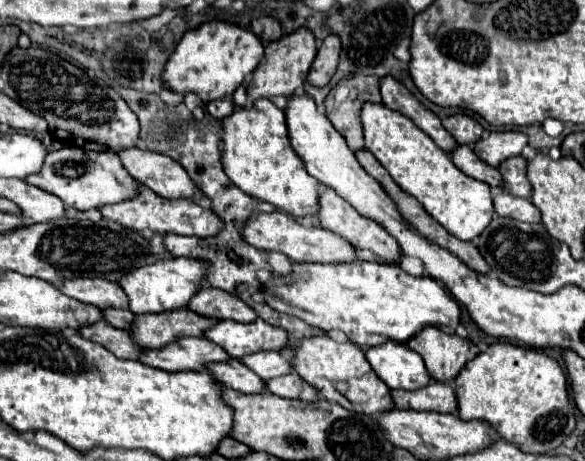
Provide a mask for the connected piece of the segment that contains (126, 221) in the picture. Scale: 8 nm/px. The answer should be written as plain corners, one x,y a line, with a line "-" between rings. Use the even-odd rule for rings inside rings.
137,186
137,196
131,200
123,200
119,204
111,204
111,206
99,206
97,208
105,218
119,222
125,228
143,232
143,230
153,230
159,234
167,234
167,232
175,232
175,234
183,234
183,236
199,236
199,238
207,238
209,234
217,234
217,230
221,230
221,222
217,222
217,218
213,218
213,212
207,208
201,208
199,204
191,202
191,200
169,200
163,198
159,194
155,194
153,190
149,190
147,186

